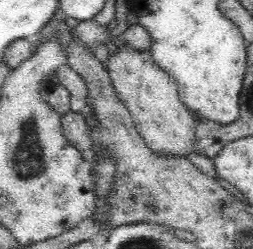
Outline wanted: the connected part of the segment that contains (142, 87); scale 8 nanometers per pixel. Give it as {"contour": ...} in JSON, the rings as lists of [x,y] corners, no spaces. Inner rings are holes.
{"contour":[[[126,43],[124,47],[117,50],[115,54],[110,55],[105,66],[106,72],[111,78],[112,86],[118,97],[131,114],[134,126],[139,131],[141,138],[155,154],[172,154],[172,156],[181,156],[188,159],[189,152],[196,152],[196,120],[193,113],[181,102],[175,80],[153,63],[150,51],[139,51]]]}

